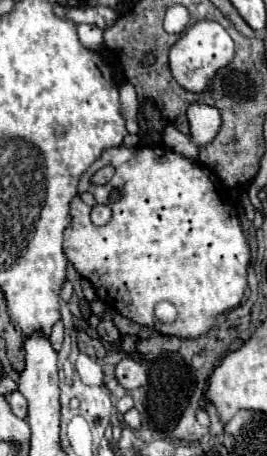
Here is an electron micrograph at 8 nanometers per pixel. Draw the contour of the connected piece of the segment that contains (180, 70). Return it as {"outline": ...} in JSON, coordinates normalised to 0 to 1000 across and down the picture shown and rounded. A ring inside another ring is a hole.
{"outline":[[[760,42],[723,50],[693,72],[678,72],[663,94],[633,112],[633,143],[640,143],[648,173],[685,195],[715,204],[768,204],[790,195],[798,173],[813,169],[813,156],[858,143],[873,125],[880,125],[880,94],[858,81],[858,72],[813,46]]]}

